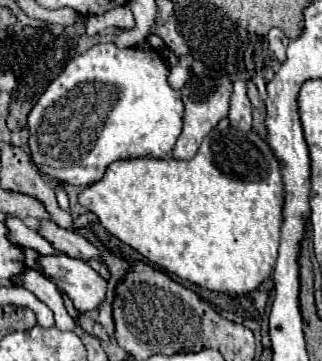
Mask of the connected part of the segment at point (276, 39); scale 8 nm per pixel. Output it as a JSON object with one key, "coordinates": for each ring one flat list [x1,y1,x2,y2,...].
{"coordinates":[[270,29,270,33,268,33,268,45,270,45,270,51,276,55,276,59,280,63,286,59,286,45,288,43,290,43,290,39,280,29]]}

